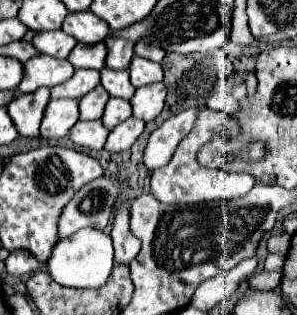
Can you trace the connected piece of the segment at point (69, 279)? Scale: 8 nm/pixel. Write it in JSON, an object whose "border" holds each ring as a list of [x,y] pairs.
{"border":[[[83,228],[75,236],[59,240],[47,260],[51,278],[67,288],[99,288],[107,282],[113,268],[113,246],[109,234],[93,228]]]}

